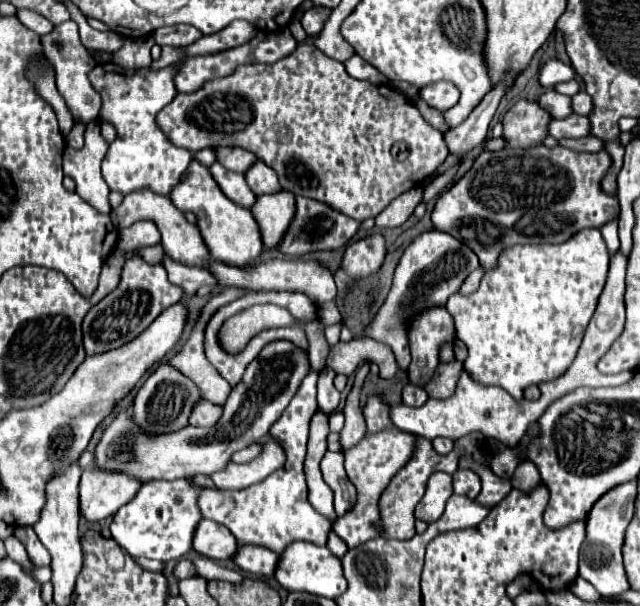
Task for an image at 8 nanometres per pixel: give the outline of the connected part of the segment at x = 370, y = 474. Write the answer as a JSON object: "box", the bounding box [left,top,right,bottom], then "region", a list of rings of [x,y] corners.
{"box":[333,429,413,549],"region":[[[385,429],[373,437],[361,439],[355,447],[345,451],[345,471],[357,487],[357,505],[355,505],[355,509],[351,509],[343,517],[339,517],[333,525],[333,529],[347,543],[349,549],[365,543],[367,539],[379,537],[379,529],[377,529],[379,495],[389,485],[393,473],[397,473],[407,463],[411,453],[413,453],[413,435],[403,433],[401,429]]]}

